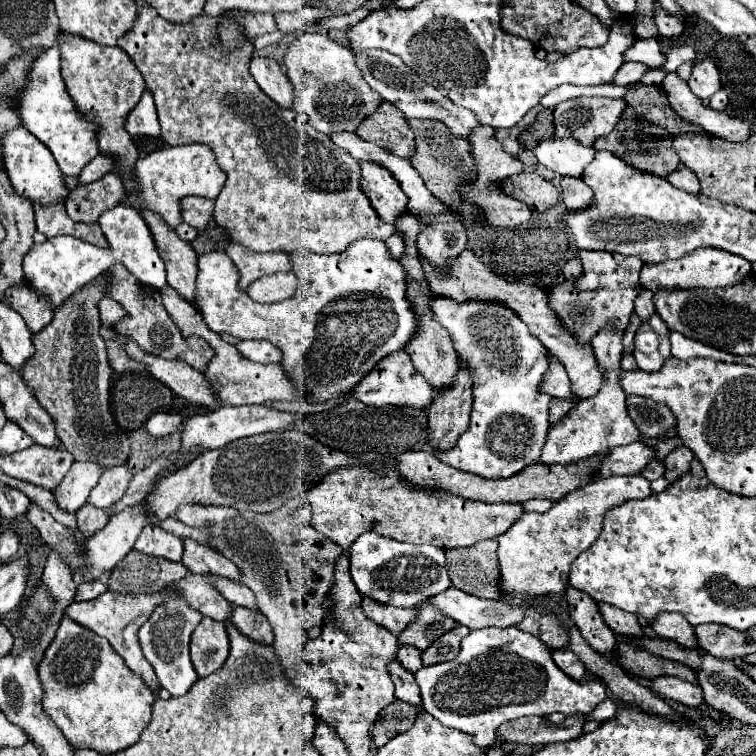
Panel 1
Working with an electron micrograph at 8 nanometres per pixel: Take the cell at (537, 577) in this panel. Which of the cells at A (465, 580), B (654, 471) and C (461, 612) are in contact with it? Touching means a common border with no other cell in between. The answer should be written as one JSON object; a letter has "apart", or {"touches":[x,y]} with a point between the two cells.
{"A":{"touches":[499,568]},"B":{"touches":[645,477]},"C":{"touches":[510,605]}}

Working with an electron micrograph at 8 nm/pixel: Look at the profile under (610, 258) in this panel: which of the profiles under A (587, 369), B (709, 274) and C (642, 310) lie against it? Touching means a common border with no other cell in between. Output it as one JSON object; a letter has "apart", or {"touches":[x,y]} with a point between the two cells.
{"A":{"touches":[562,324]},"B":{"touches":[638,277]},"C":{"touches":[635,300]}}

